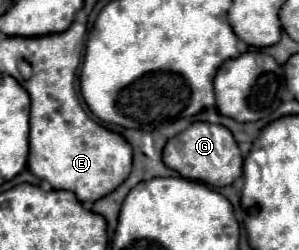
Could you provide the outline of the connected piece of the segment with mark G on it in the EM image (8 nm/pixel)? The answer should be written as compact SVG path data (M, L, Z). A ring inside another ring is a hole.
M194 122L182 134L168 140L164 146L164 164L176 170L182 178L198 180L208 186L228 186L242 174L242 154L232 132L220 124L210 122Z

